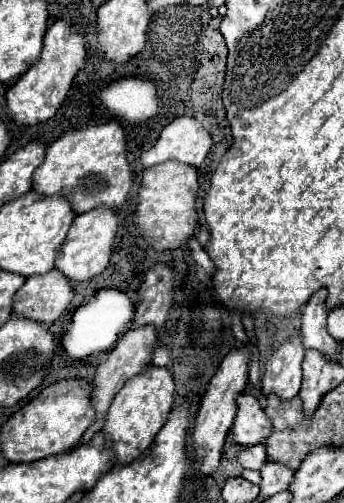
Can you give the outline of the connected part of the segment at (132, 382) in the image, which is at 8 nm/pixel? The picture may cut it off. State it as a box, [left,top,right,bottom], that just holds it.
[103,364,175,464]

